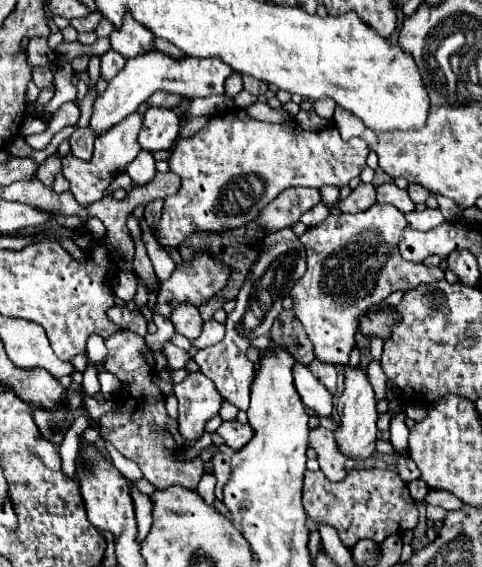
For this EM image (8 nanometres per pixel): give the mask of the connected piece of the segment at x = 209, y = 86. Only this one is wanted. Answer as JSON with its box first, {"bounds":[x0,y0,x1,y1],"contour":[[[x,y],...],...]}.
{"bounds":[89,50,233,136],"contour":[[[159,50],[145,52],[141,56],[129,58],[127,64],[123,66],[123,70],[109,82],[107,90],[95,100],[89,126],[95,130],[97,136],[107,132],[111,126],[121,122],[125,116],[133,114],[157,90],[163,90],[163,92],[169,92],[169,94],[175,94],[181,98],[189,98],[189,100],[223,94],[225,92],[223,84],[231,74],[233,74],[233,68],[229,68],[221,60],[213,60],[213,58],[199,60],[199,58],[191,58],[191,56],[173,58]]]}

